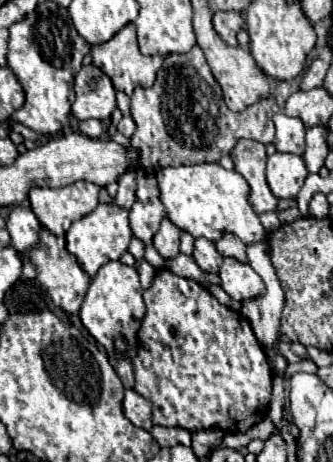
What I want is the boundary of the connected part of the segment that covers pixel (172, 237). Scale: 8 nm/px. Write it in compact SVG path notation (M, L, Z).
M164 217L152 243L164 259L170 259L170 257L180 253L180 249L178 249L180 247L180 229L168 217Z

